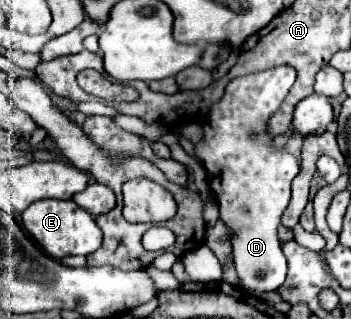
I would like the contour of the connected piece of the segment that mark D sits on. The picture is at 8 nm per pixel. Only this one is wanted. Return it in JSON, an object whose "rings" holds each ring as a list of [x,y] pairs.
{"rings":[[[273,67],[233,79],[221,101],[209,111],[203,139],[195,145],[195,157],[207,171],[207,181],[219,205],[219,219],[231,235],[237,277],[251,293],[277,291],[287,275],[277,229],[289,205],[291,181],[299,173],[299,161],[287,149],[277,149],[267,131],[269,117],[281,107],[295,83],[293,67]]]}

